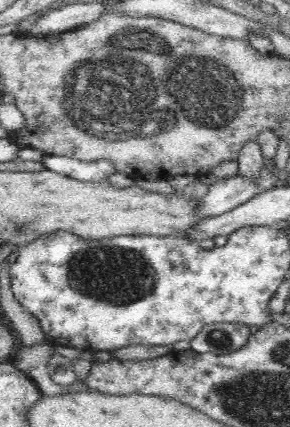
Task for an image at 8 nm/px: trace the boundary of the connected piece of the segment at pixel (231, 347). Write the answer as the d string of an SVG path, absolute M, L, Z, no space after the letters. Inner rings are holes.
M239 322L209 324L190 341L191 349L201 354L231 354L241 350L251 336L248 326Z

